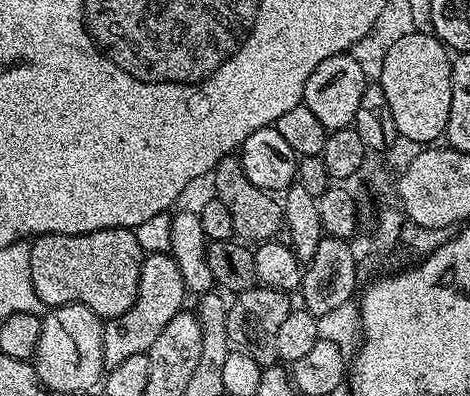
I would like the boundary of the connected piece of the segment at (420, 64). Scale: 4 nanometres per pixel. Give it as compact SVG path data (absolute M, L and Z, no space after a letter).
M416 30L400 38L390 46L385 54L384 65L377 83L381 90L385 90L385 99L389 102L389 110L393 110L393 122L397 126L400 136L420 140L422 142L435 142L447 131L449 122L449 102L451 101L451 61L452 53L446 44L427 30Z

